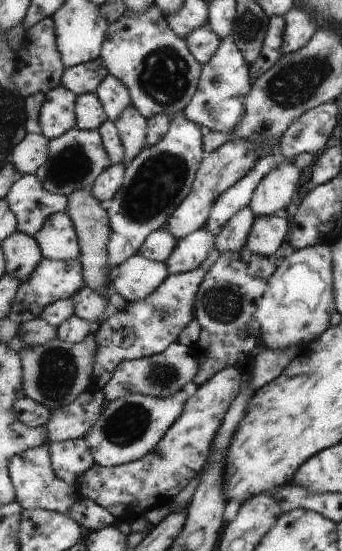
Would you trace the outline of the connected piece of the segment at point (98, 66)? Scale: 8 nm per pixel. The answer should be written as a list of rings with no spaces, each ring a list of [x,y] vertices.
[[[101,56],[96,60],[66,68],[62,84],[80,96],[87,93],[98,93],[105,77],[110,74],[109,67],[105,65],[105,59]]]

